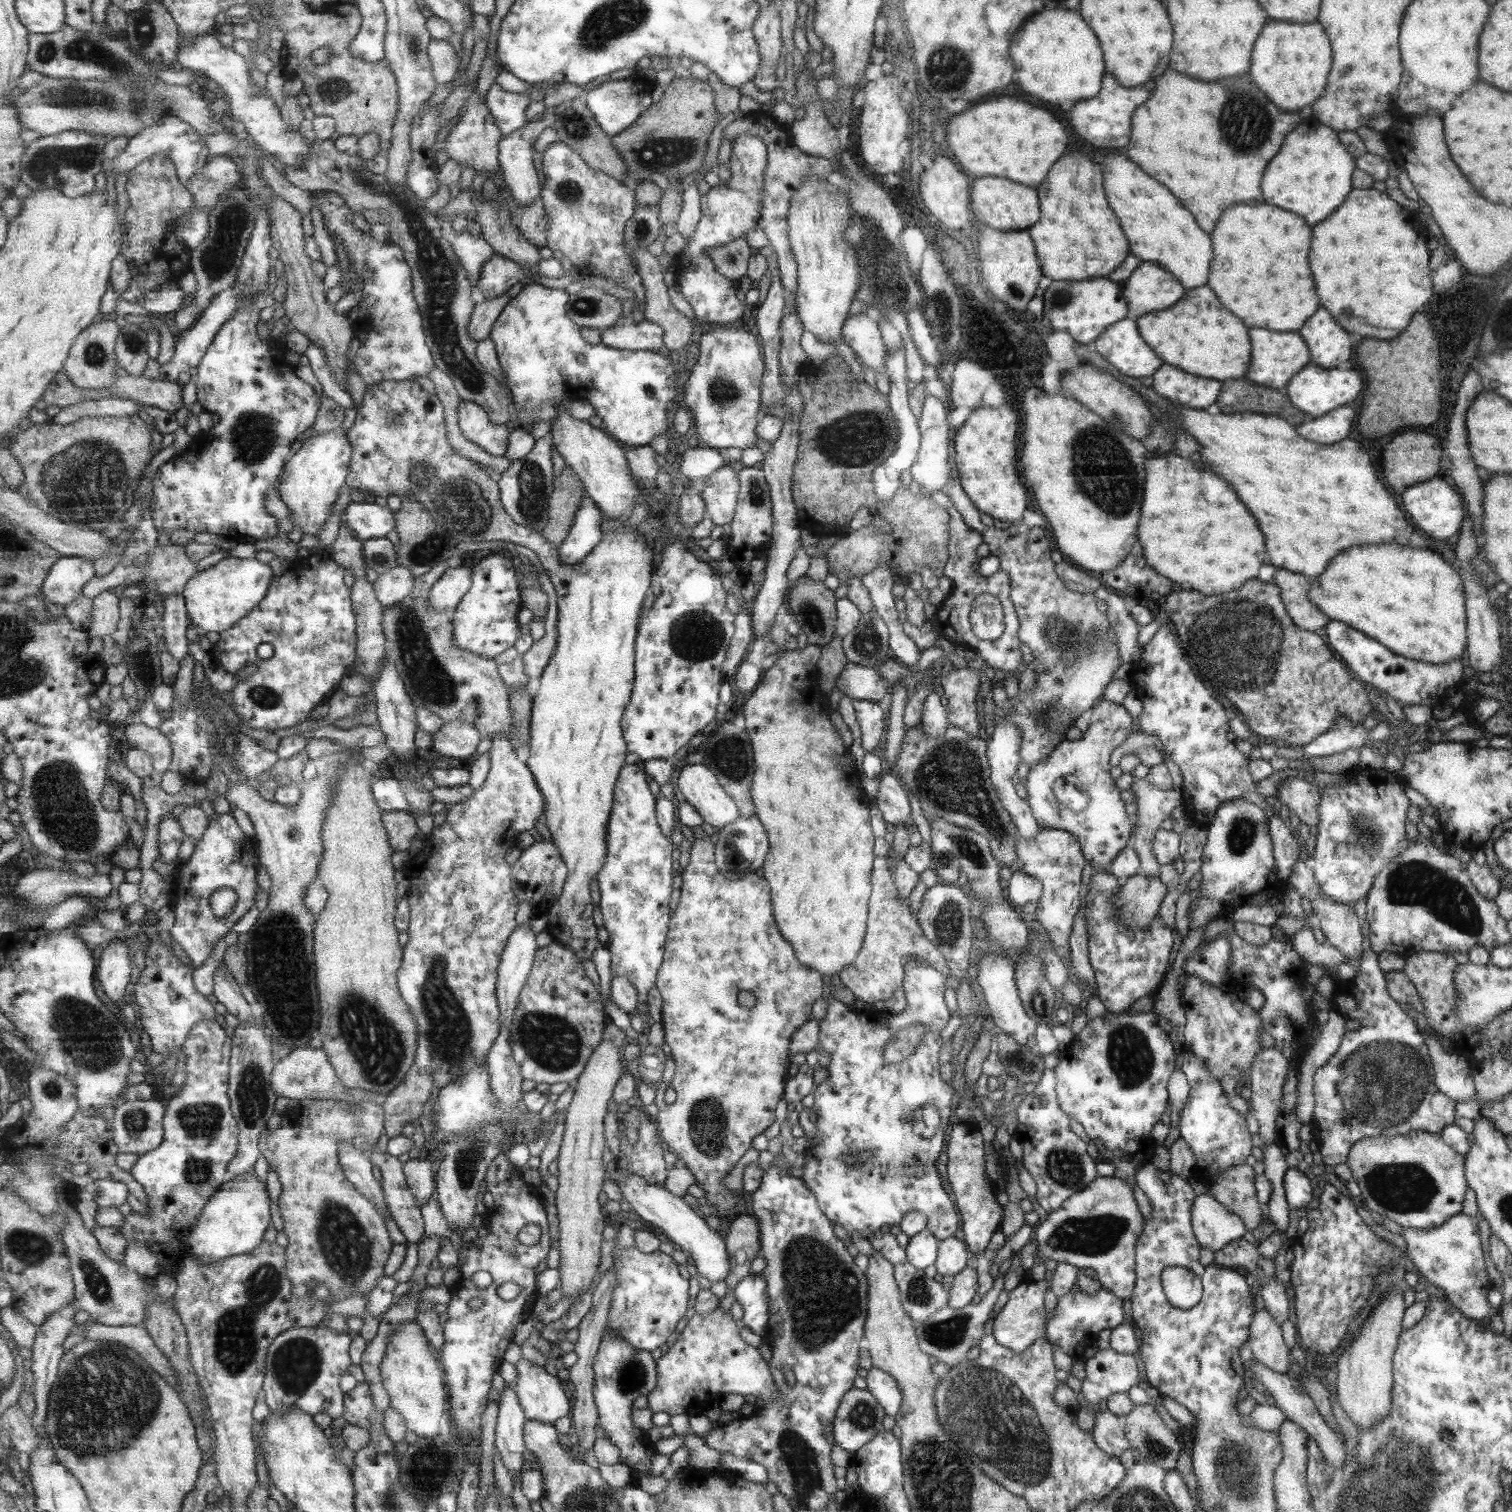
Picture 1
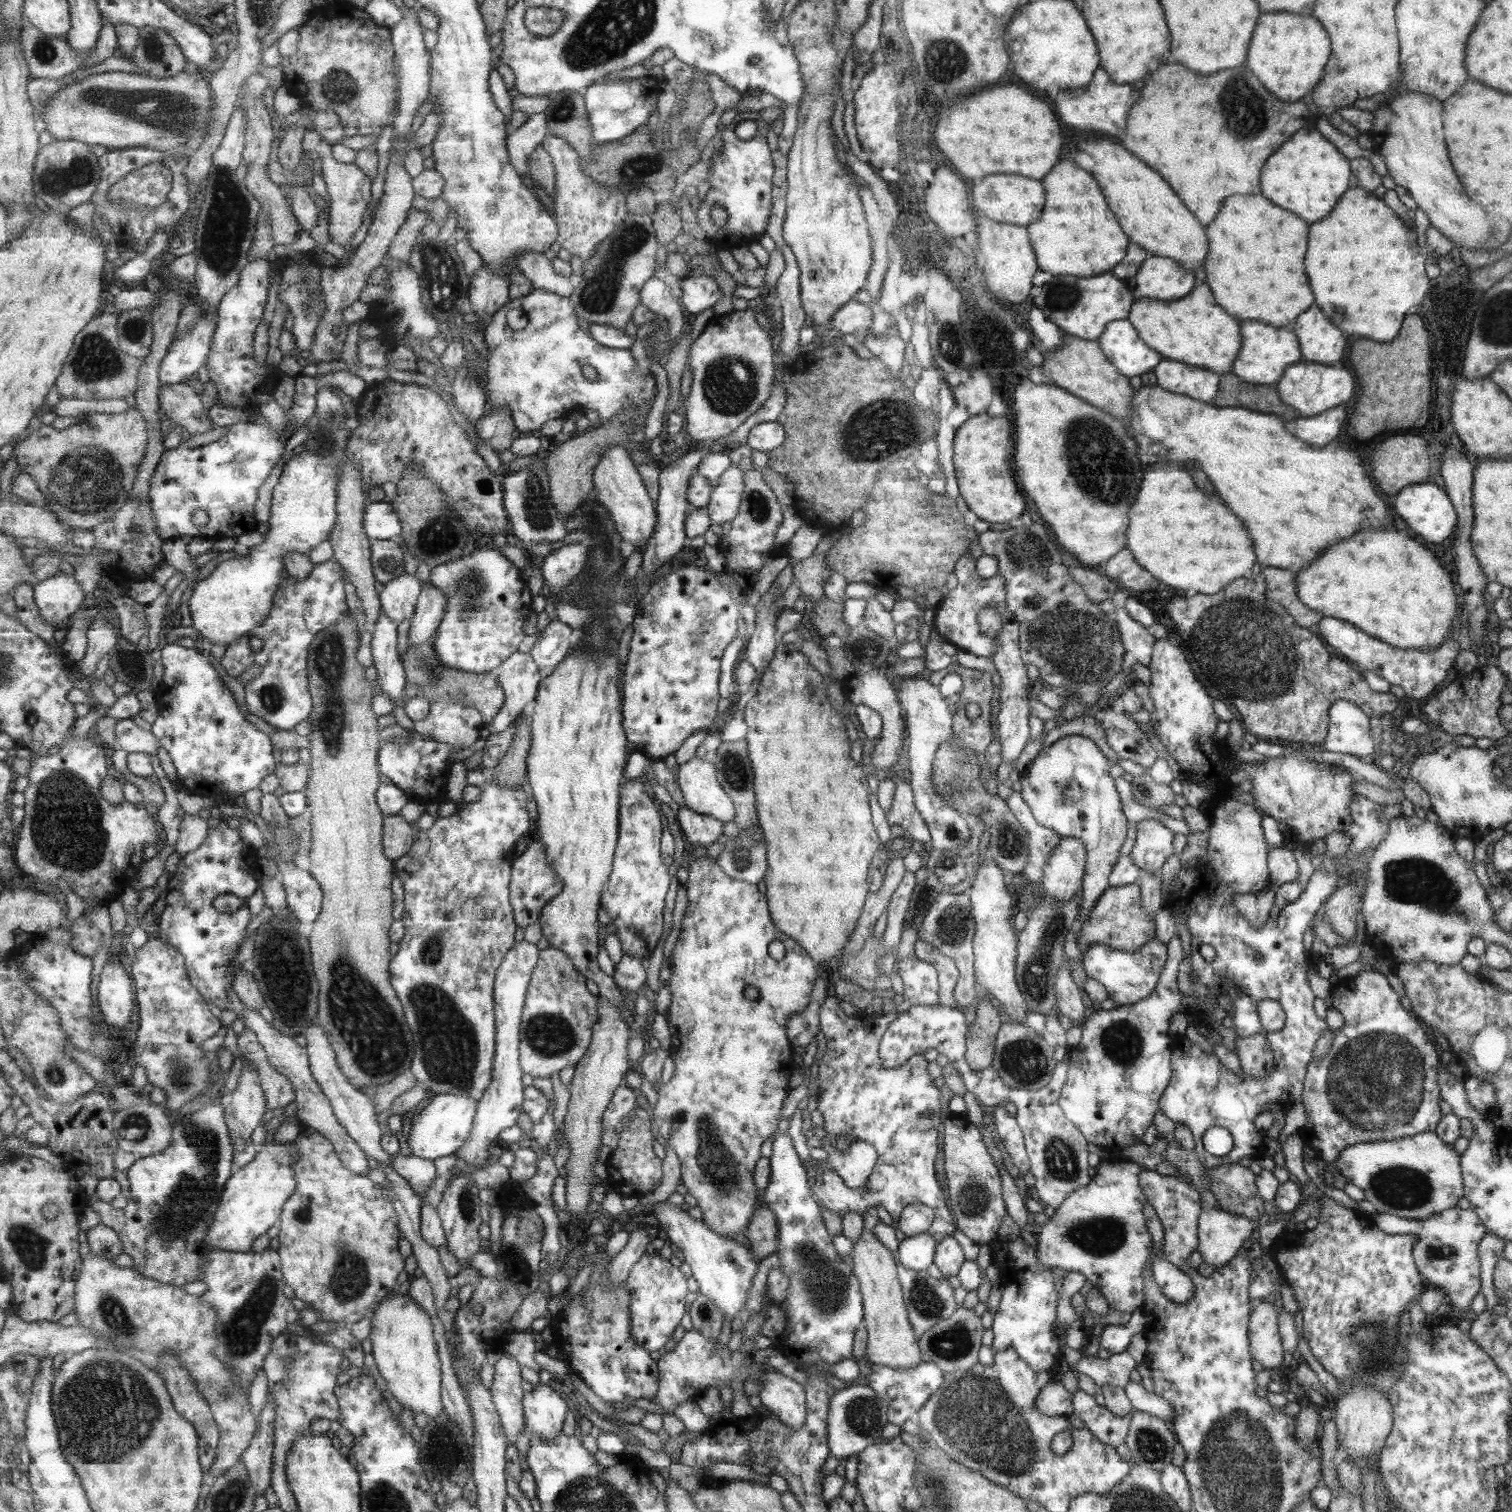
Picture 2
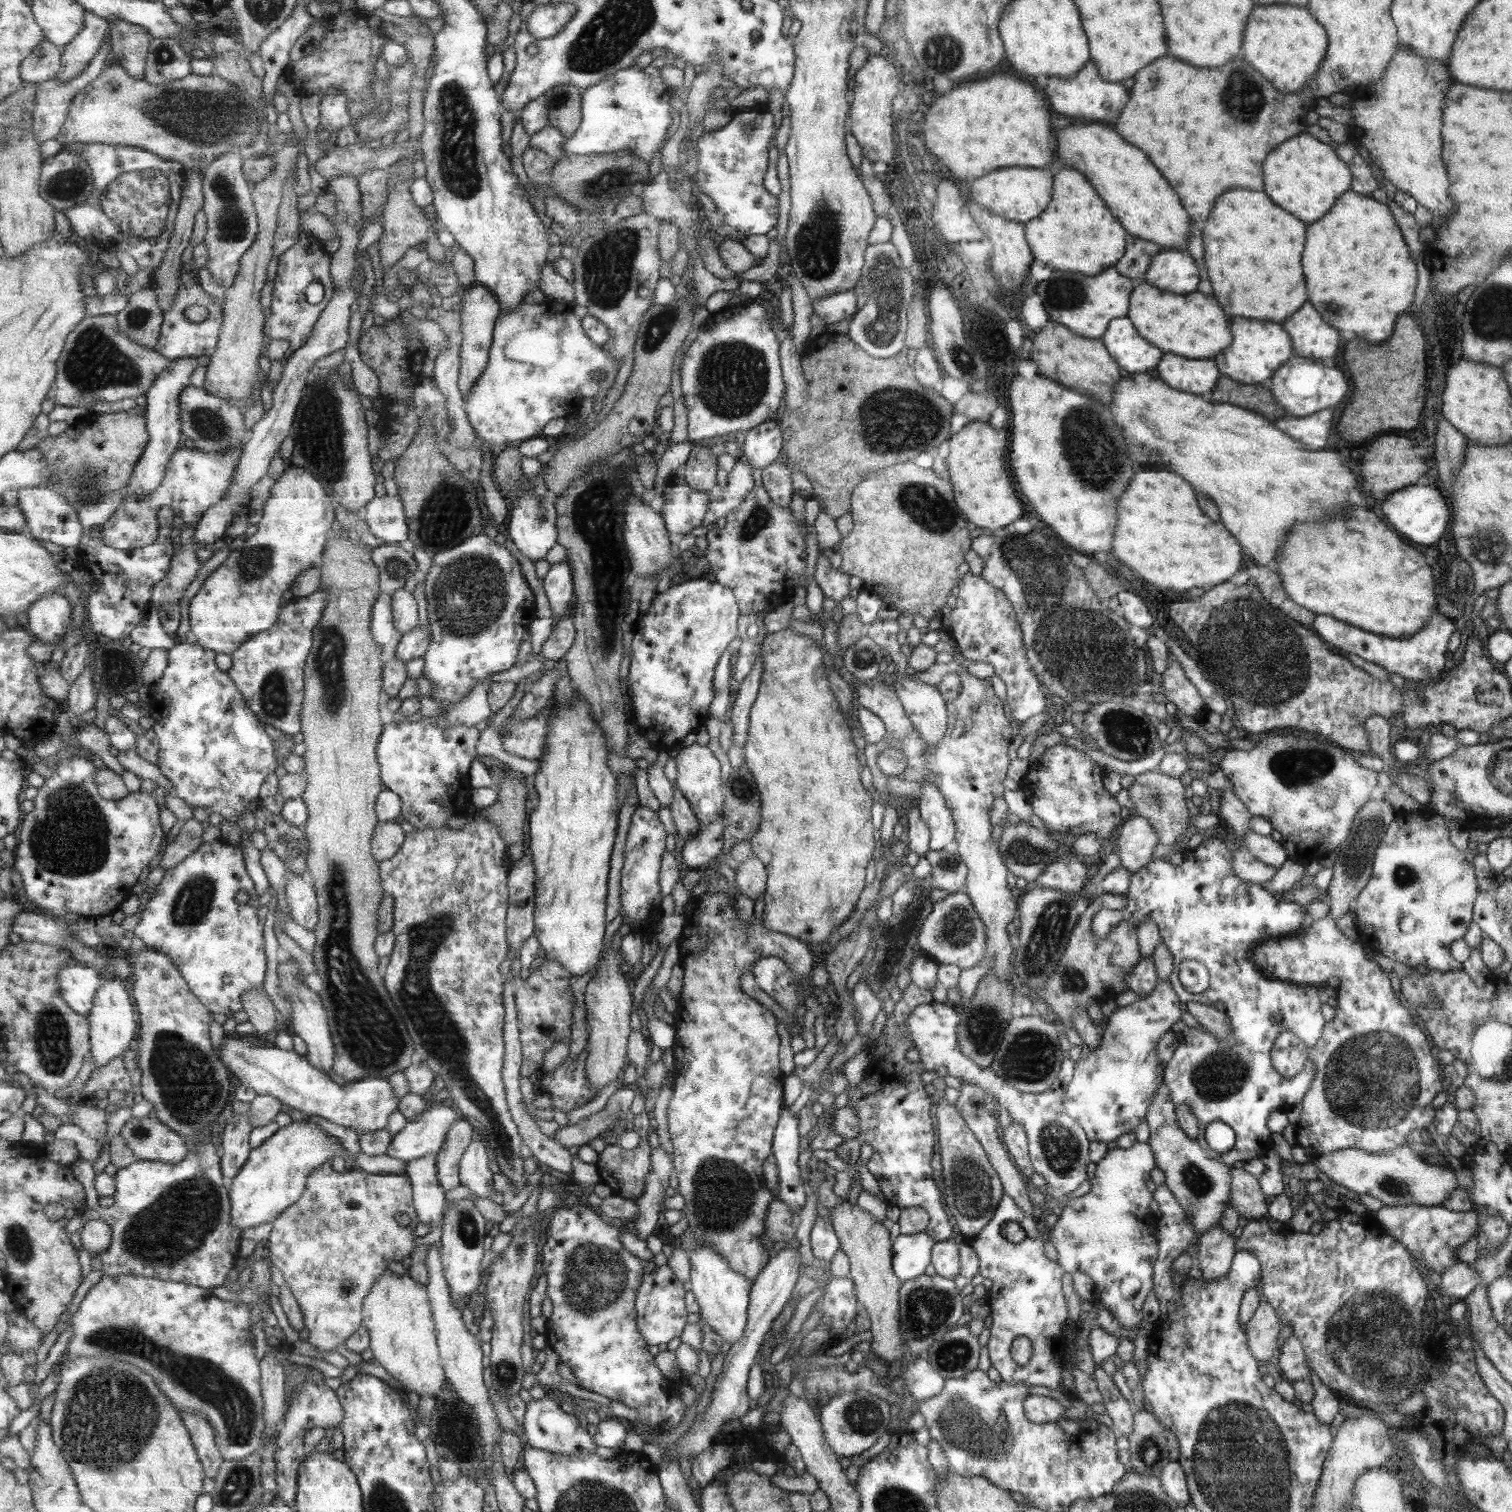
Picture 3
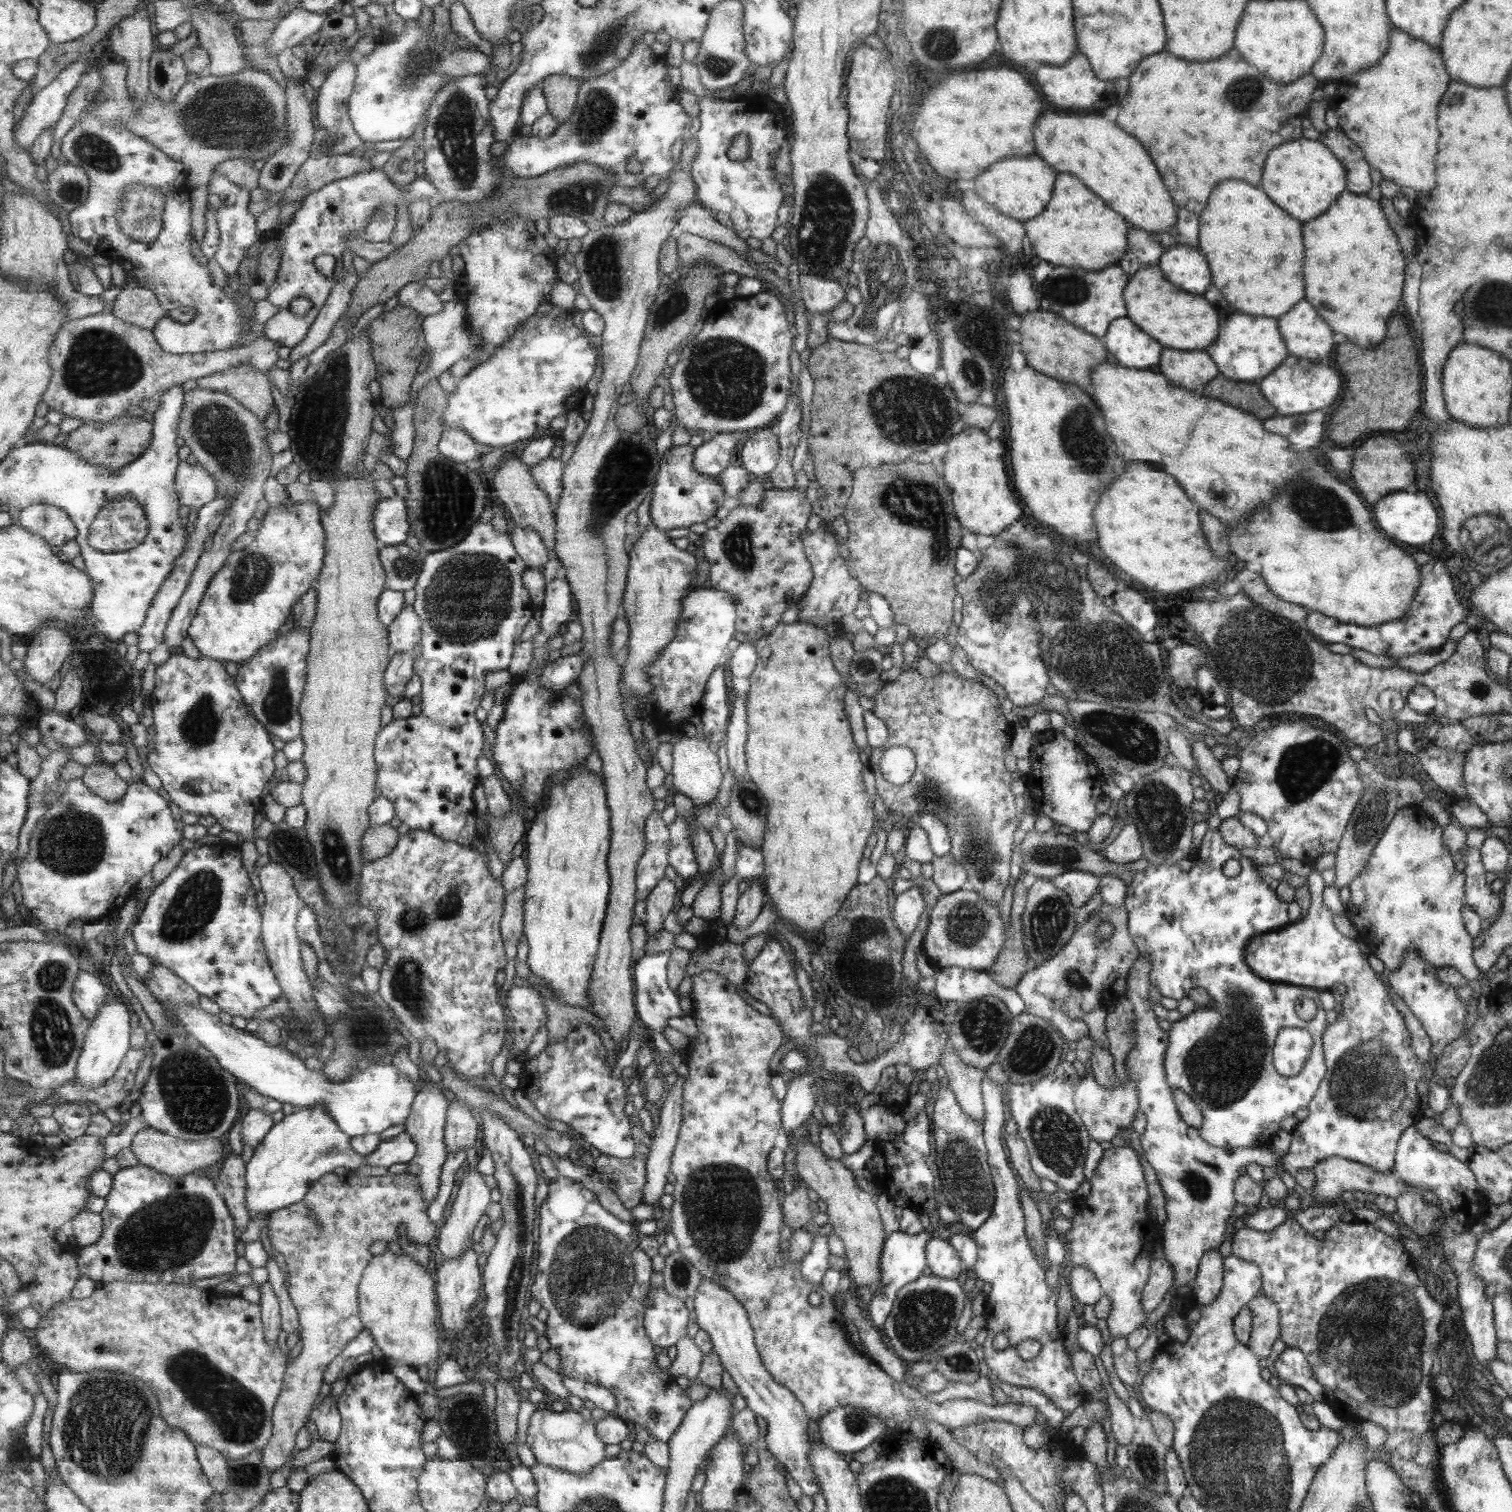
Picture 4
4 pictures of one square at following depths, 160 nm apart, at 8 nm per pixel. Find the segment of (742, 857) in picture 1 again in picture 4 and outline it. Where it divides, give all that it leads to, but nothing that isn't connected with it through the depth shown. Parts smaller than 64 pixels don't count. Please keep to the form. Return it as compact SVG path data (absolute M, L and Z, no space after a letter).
M755 879L750 880L748 889L739 894L736 899L735 915L731 920L731 925L735 925L738 929L748 927L761 912L761 907L766 900L761 885Z

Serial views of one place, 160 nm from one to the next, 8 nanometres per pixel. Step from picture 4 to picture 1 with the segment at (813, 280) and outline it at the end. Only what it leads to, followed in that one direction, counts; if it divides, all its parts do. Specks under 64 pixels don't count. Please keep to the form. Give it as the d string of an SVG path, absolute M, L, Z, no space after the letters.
M859 313L846 318L842 324L841 338L874 372L884 374L884 346L877 320L869 313Z

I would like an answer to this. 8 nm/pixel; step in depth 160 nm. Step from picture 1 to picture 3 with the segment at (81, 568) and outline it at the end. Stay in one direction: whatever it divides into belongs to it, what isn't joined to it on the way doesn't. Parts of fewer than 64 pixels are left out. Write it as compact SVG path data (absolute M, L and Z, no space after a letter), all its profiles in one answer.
M47 593L31 605L29 632L42 644L56 644L70 630L74 607L61 593Z

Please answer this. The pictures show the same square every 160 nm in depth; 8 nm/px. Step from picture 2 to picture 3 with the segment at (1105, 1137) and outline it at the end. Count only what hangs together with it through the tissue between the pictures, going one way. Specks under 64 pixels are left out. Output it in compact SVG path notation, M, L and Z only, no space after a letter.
M1169 980L1158 981L1154 991L1143 1000L1116 1007L1110 1016L1105 1017L1100 1046L1074 1062L1072 1079L1062 1104L1091 1142L1115 1141L1115 1138L1132 1132L1141 1120L1145 1120L1158 1088L1158 1077L1163 1075L1164 1070L1155 1046L1163 1032L1180 1019L1179 1004Z

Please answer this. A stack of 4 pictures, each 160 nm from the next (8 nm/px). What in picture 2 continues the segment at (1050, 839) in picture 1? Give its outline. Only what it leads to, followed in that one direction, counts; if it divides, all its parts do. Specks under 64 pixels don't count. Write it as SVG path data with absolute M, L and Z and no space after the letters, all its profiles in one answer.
M1062 837L1043 867L1039 884L1046 890L1045 897L1057 902L1073 899L1073 893L1082 886L1085 863L1086 850L1081 840Z

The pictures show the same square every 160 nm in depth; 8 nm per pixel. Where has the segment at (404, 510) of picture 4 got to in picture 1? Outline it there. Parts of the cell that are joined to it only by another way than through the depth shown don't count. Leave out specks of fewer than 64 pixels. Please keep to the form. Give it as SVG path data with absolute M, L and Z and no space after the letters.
M350 502L341 514L340 528L345 526L353 529L362 540L389 536L397 527L396 514L386 506L363 502Z

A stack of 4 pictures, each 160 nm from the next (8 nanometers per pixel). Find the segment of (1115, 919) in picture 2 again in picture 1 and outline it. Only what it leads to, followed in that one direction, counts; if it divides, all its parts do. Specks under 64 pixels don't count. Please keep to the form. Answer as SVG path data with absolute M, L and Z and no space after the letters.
M1138 872L1122 884L1117 899L1114 900L1114 908L1118 908L1118 912L1121 912L1123 925L1127 925L1129 929L1143 929L1157 916L1166 892L1165 885L1158 878L1143 876L1141 872Z

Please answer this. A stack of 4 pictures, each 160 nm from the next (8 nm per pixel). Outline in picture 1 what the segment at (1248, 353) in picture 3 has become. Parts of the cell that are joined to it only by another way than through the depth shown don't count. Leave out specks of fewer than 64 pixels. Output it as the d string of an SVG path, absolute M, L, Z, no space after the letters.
M1251 328L1251 372L1245 379L1272 389L1282 390L1286 384L1310 363L1310 351L1302 335L1295 332L1271 332L1265 328Z

